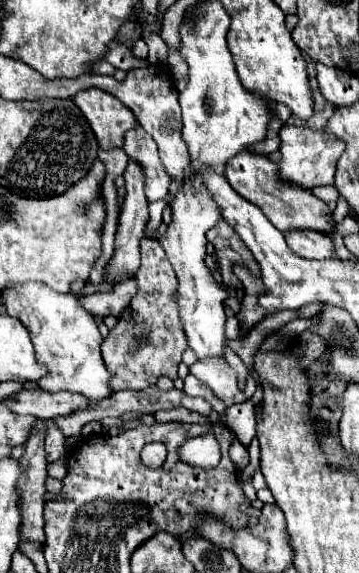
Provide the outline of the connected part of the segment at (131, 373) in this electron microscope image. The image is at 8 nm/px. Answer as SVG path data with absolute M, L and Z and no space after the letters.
M141 240L141 268L133 280L137 282L137 294L119 314L117 326L101 344L105 366L111 372L111 388L117 392L143 390L153 386L159 376L175 380L177 366L187 348L187 338L179 324L179 310L173 300L175 274L157 240Z

